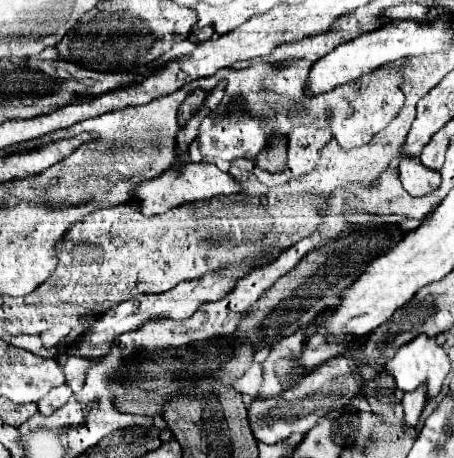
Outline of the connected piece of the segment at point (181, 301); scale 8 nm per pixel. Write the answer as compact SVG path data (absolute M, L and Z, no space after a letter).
M238 265L238 267L230 267L226 271L220 271L220 273L212 273L212 275L206 275L202 279L194 279L194 281L184 281L180 285L176 285L174 289L170 291L164 291L164 293L138 293L136 297L112 307L110 311L106 311L102 315L102 319L98 319L92 329L88 331L88 335L78 343L74 345L68 355L78 355L78 357L100 357L100 355L106 355L110 351L110 341L124 333L124 331L130 331L130 329L136 329L138 325L142 325L146 319L150 317L170 317L170 319L186 319L190 317L190 313L194 313L202 303L206 301L216 301L220 299L224 293L228 293L236 279L242 277L244 273L248 273L250 267L246 265Z

